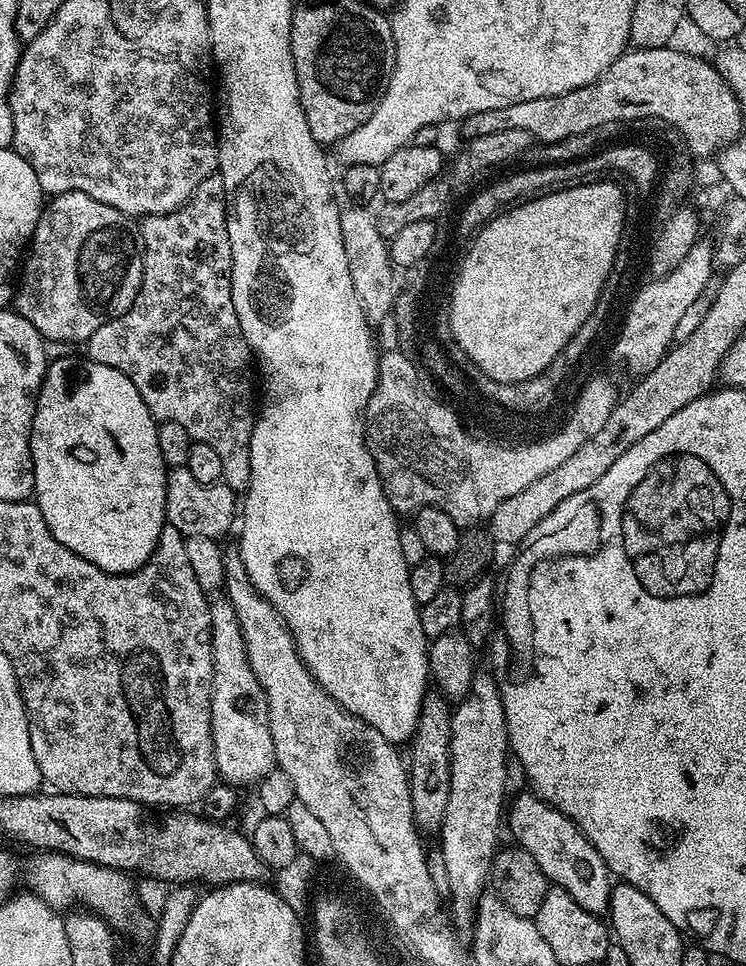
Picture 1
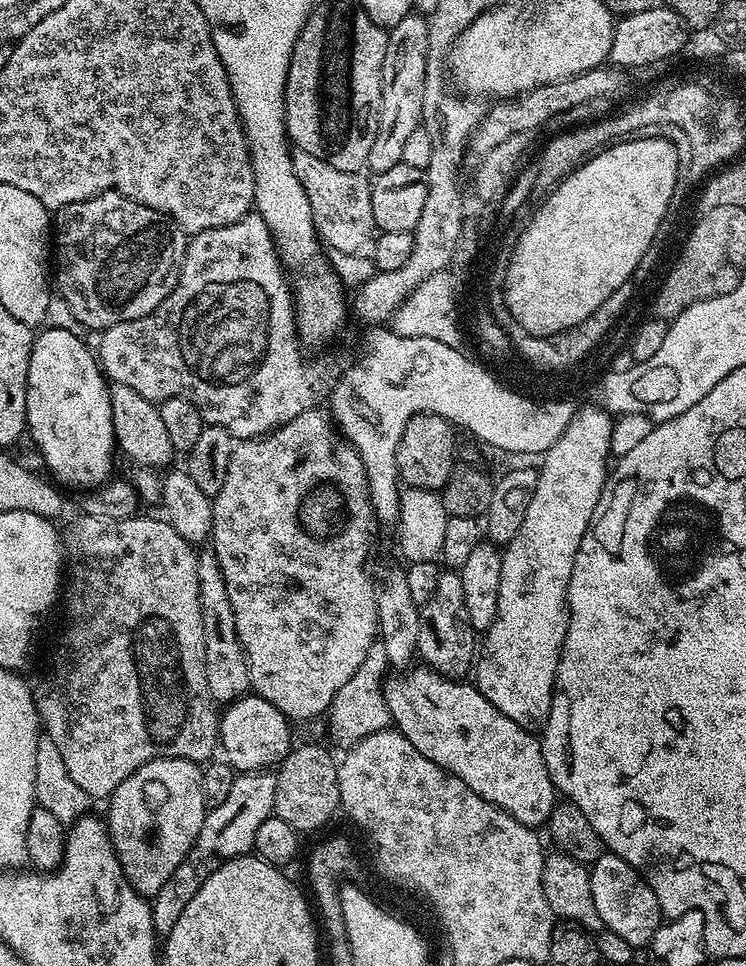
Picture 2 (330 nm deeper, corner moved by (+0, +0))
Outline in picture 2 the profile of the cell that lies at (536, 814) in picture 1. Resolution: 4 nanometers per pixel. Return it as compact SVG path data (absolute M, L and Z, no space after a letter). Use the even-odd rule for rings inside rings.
M416 666L411 670L389 675L384 680L383 687L395 731L403 734L410 746L418 750L418 754L426 754L430 762L442 766L442 770L454 774L454 778L462 778L462 782L466 782L466 786L470 786L474 794L486 798L486 802L498 806L519 824L536 830L539 829L539 824L544 826L549 823L551 812L558 803L558 793L546 770L546 762L540 749L541 741L533 733L518 726L514 718L506 718L502 710L495 708L481 694L475 683L448 680L430 667Z

